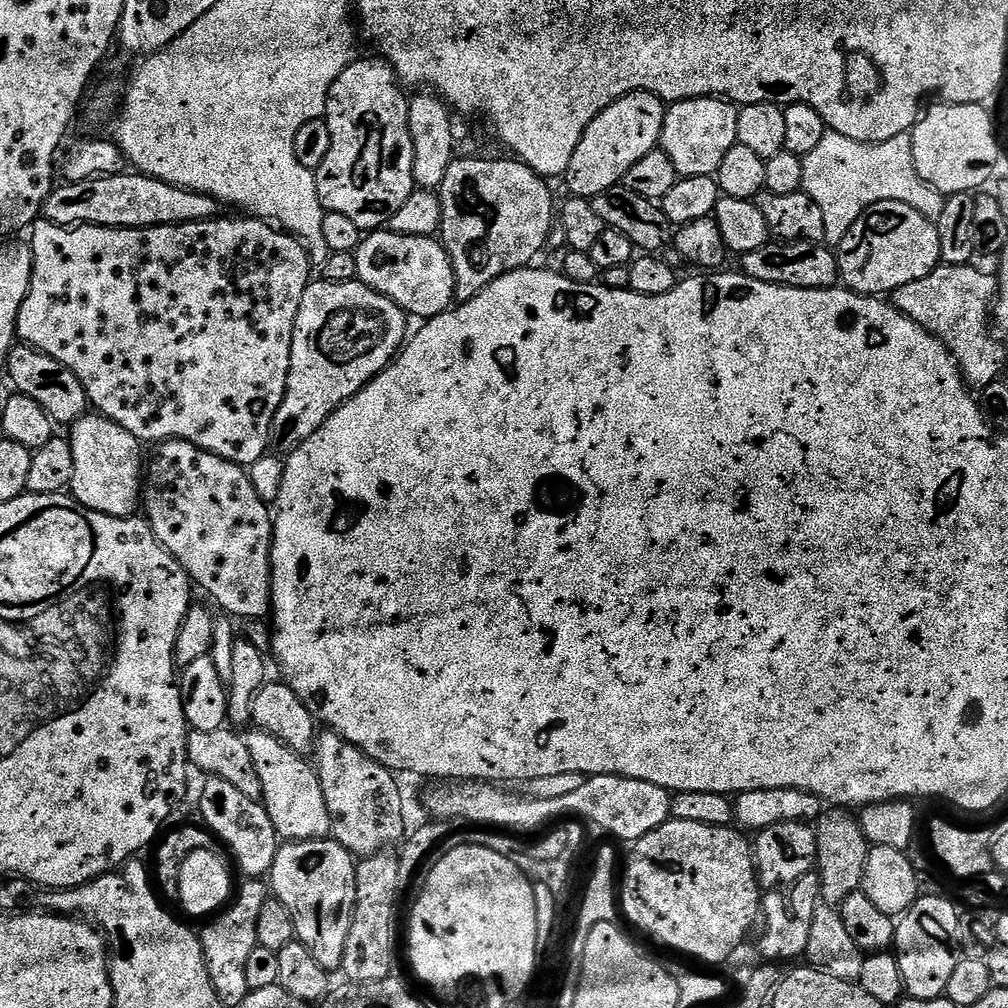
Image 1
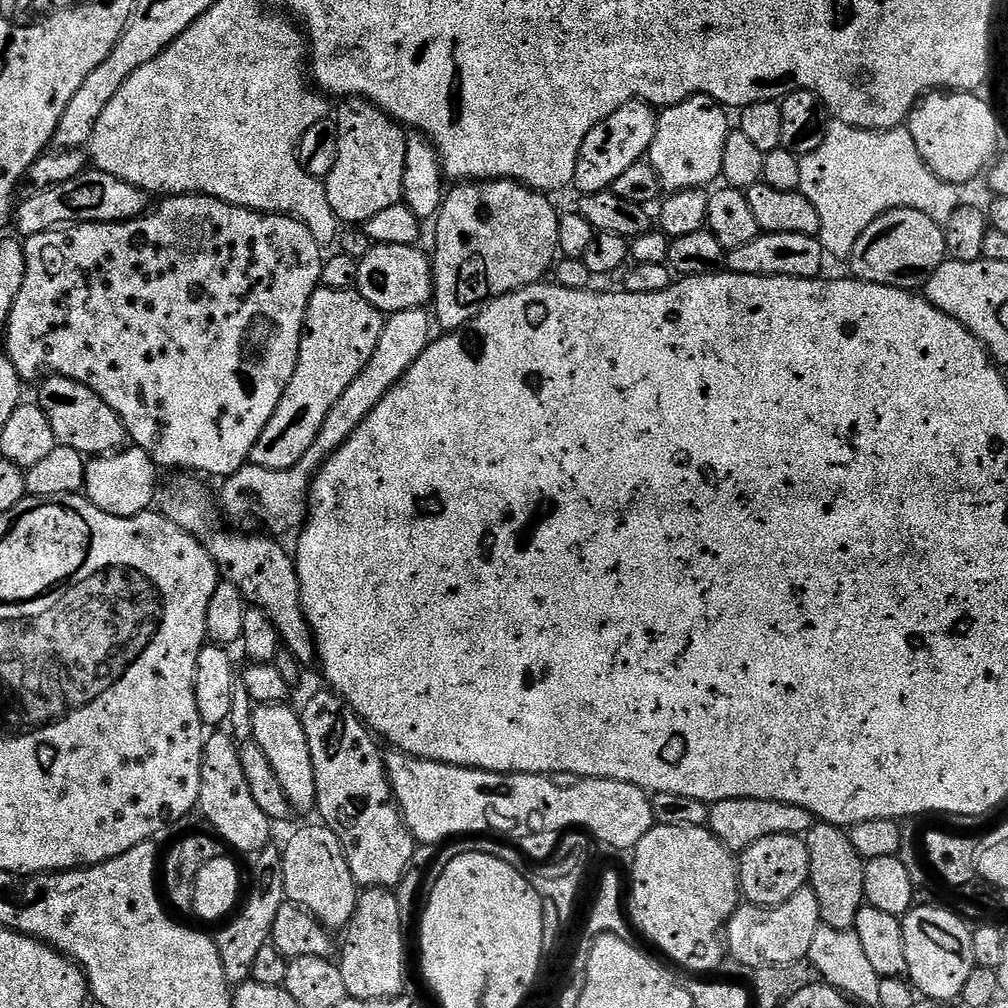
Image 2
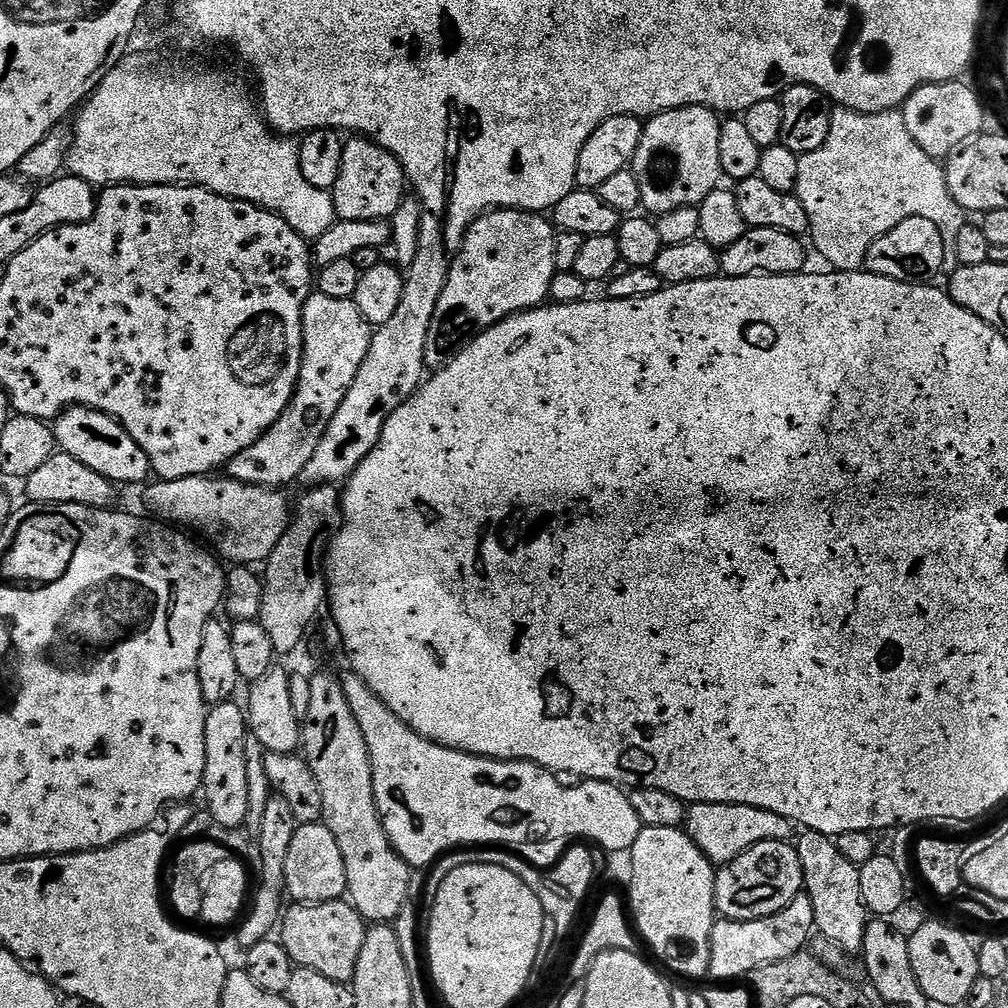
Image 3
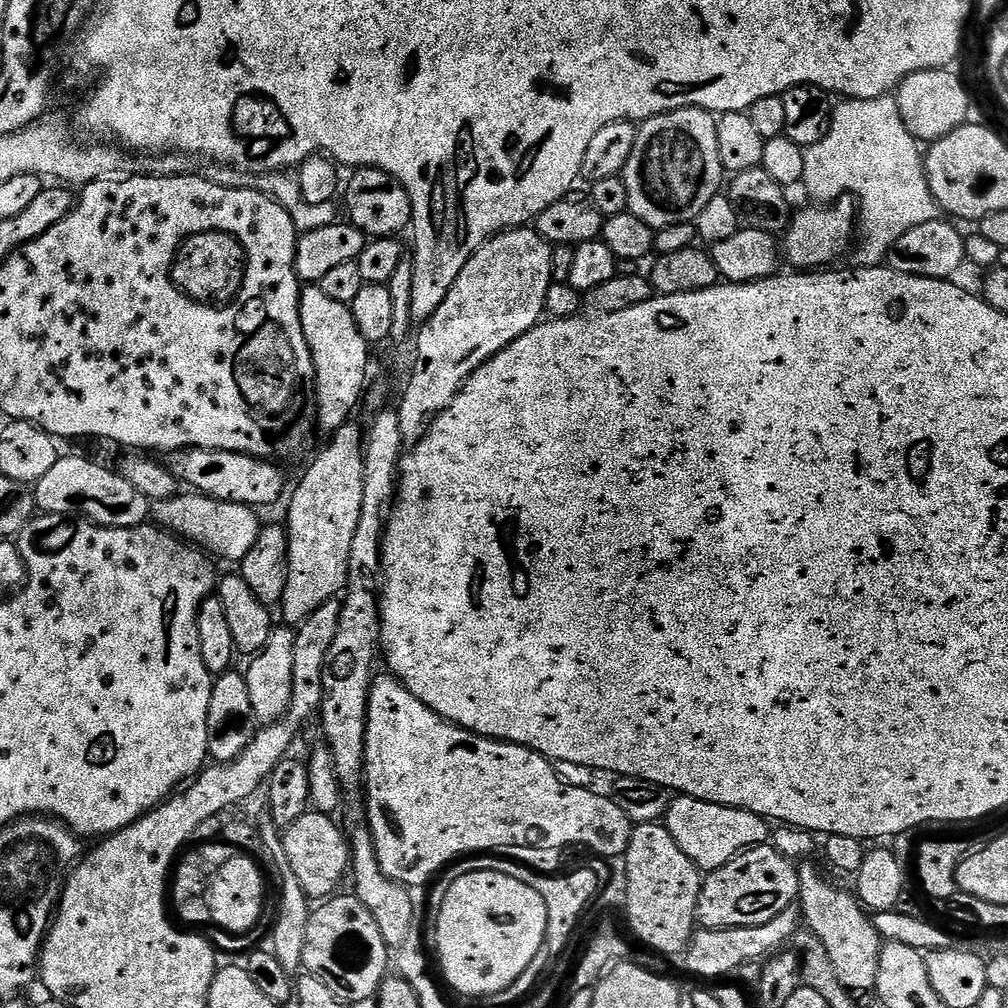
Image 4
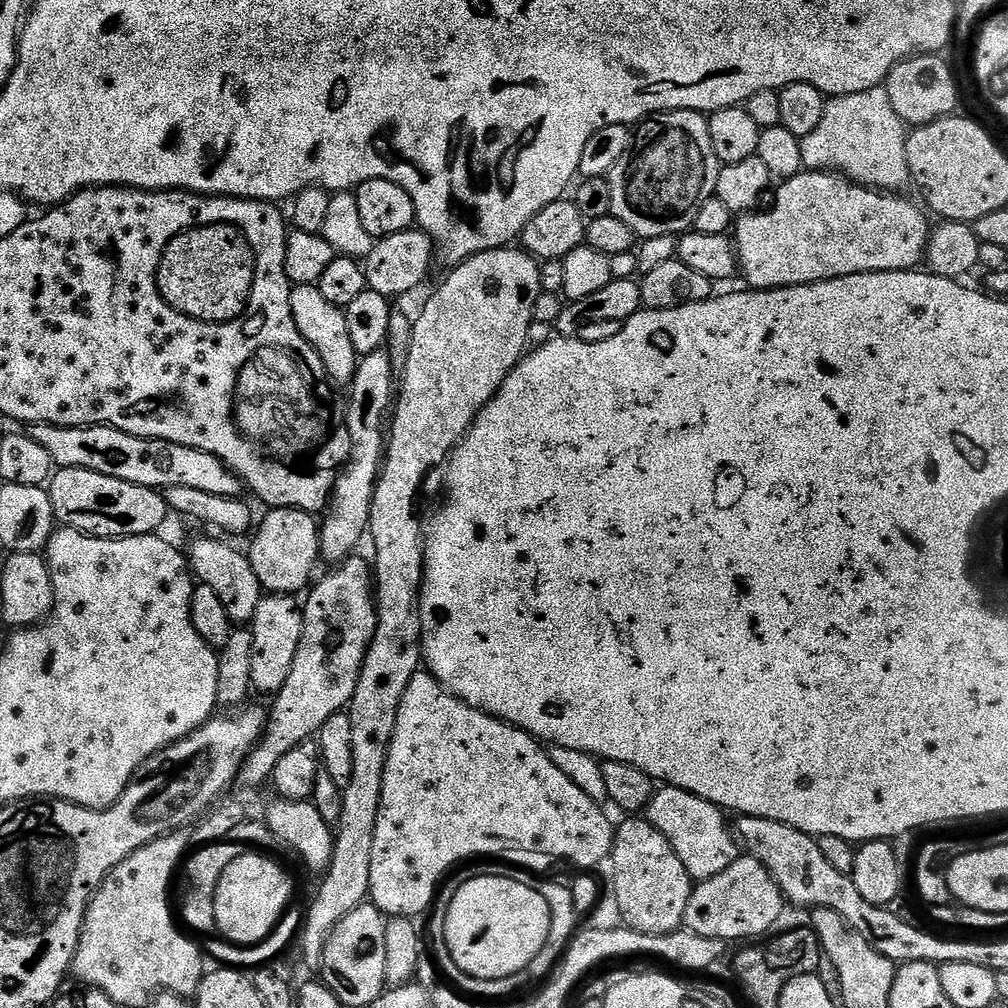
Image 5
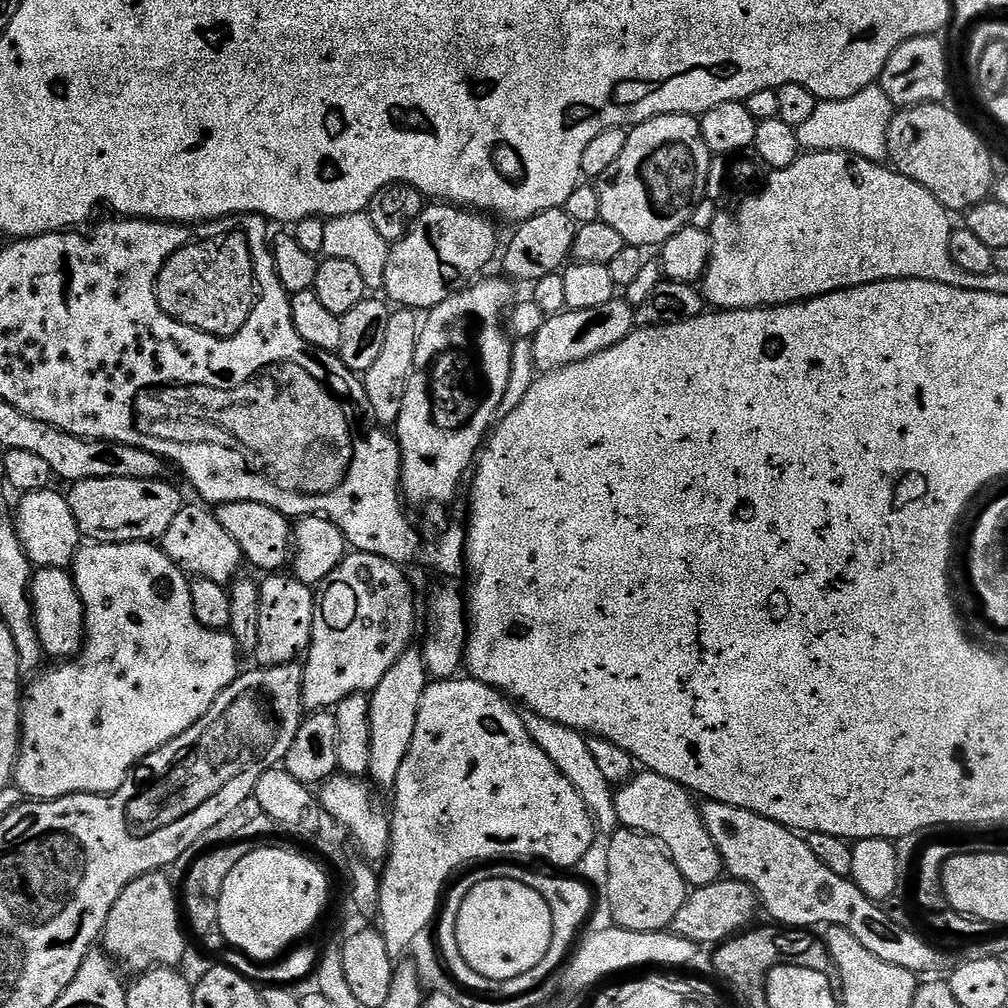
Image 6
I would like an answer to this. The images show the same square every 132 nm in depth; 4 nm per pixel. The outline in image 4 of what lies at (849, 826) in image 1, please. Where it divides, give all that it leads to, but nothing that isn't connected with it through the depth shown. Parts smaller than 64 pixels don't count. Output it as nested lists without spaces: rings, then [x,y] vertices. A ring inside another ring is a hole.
[[[812,862],[801,863],[798,868],[798,907],[807,931],[816,936],[822,946],[826,946],[826,954],[830,954],[830,963],[834,965],[834,974],[838,974],[838,982],[842,982],[844,988],[853,994],[875,993],[882,941],[872,925],[872,916],[849,889],[848,893],[846,889],[839,888],[808,863]]]

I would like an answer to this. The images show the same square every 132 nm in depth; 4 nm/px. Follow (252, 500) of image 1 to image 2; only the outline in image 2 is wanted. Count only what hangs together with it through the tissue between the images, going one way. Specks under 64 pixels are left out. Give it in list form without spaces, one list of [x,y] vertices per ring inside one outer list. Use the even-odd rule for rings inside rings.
[[[192,474],[177,476],[180,477],[162,492],[164,516],[170,518],[170,522],[182,526],[182,530],[186,530],[203,544],[212,561],[216,563],[223,583],[238,586],[240,596],[245,602],[251,607],[260,608],[268,615],[280,635],[281,645],[288,649],[301,665],[308,666],[311,660],[313,663],[316,641],[312,639],[312,631],[309,630],[304,617],[300,583],[289,549],[287,552],[280,545],[283,543],[279,539],[268,534],[243,536],[240,532],[227,532],[220,521],[221,509],[213,493],[212,496],[208,493],[207,486],[203,484],[205,481]]]

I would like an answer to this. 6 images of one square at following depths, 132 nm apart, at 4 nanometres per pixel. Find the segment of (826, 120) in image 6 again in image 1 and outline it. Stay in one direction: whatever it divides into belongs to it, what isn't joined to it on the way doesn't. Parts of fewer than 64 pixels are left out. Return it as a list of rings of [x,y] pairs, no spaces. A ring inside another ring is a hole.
[[[828,130],[822,142],[818,142],[818,146],[814,146],[814,150],[810,150],[810,154],[802,159],[803,191],[814,198],[814,202],[818,202],[818,207],[822,209],[822,219],[826,221],[824,240],[829,245],[839,246],[850,226],[854,226],[861,214],[878,202],[908,204],[933,222],[939,220],[942,214],[945,193],[929,186],[918,174],[914,166],[912,137],[908,132],[881,144],[863,144]]]

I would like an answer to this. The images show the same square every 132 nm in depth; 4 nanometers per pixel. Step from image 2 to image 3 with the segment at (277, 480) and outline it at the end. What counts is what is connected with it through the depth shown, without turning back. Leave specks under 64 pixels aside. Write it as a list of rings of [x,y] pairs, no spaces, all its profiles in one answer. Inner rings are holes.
[[[421,250],[412,265],[406,269],[402,302],[398,302],[394,318],[373,331],[370,350],[354,382],[346,390],[338,406],[338,414],[330,418],[330,426],[322,442],[318,444],[318,450],[314,450],[314,458],[310,458],[310,462],[306,462],[306,470],[302,470],[300,480],[306,482],[305,485],[336,486],[347,481],[354,470],[358,470],[366,454],[370,454],[370,450],[378,446],[378,438],[390,414],[394,414],[394,410],[405,404],[420,387],[426,376],[424,368],[426,369],[430,326],[438,298],[442,298],[442,290],[448,281],[449,267],[449,257],[431,256],[428,250]],[[209,474],[173,480],[157,479],[156,484],[149,483],[143,489],[144,504],[153,512],[149,513],[165,525],[179,526],[193,533],[201,532],[205,536],[203,539],[227,563],[254,566],[256,562],[267,561],[290,523],[290,504],[284,501],[285,493],[231,478],[219,480],[218,477]]]

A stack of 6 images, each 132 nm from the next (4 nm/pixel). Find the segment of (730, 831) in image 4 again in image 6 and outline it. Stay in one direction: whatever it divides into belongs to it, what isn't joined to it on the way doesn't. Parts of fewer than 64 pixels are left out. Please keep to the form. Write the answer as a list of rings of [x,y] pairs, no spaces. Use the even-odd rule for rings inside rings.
[[[640,770],[633,775],[631,780],[615,789],[615,800],[619,823],[629,828],[631,832],[641,832],[656,839],[674,862],[674,866],[678,866],[678,874],[682,874],[682,878],[692,888],[710,886],[725,875],[722,854],[718,854],[718,846],[714,846],[714,838],[710,838],[710,830],[706,830],[700,813],[701,805],[687,788],[670,778],[662,778],[662,774]]]

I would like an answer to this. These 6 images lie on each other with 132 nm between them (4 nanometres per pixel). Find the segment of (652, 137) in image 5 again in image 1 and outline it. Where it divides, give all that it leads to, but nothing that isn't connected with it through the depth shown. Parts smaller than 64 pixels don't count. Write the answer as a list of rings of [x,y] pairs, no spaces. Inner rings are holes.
[[[699,96],[667,105],[659,147],[674,162],[677,177],[715,176],[726,158],[726,150],[736,145],[738,134],[737,105],[715,96]]]

